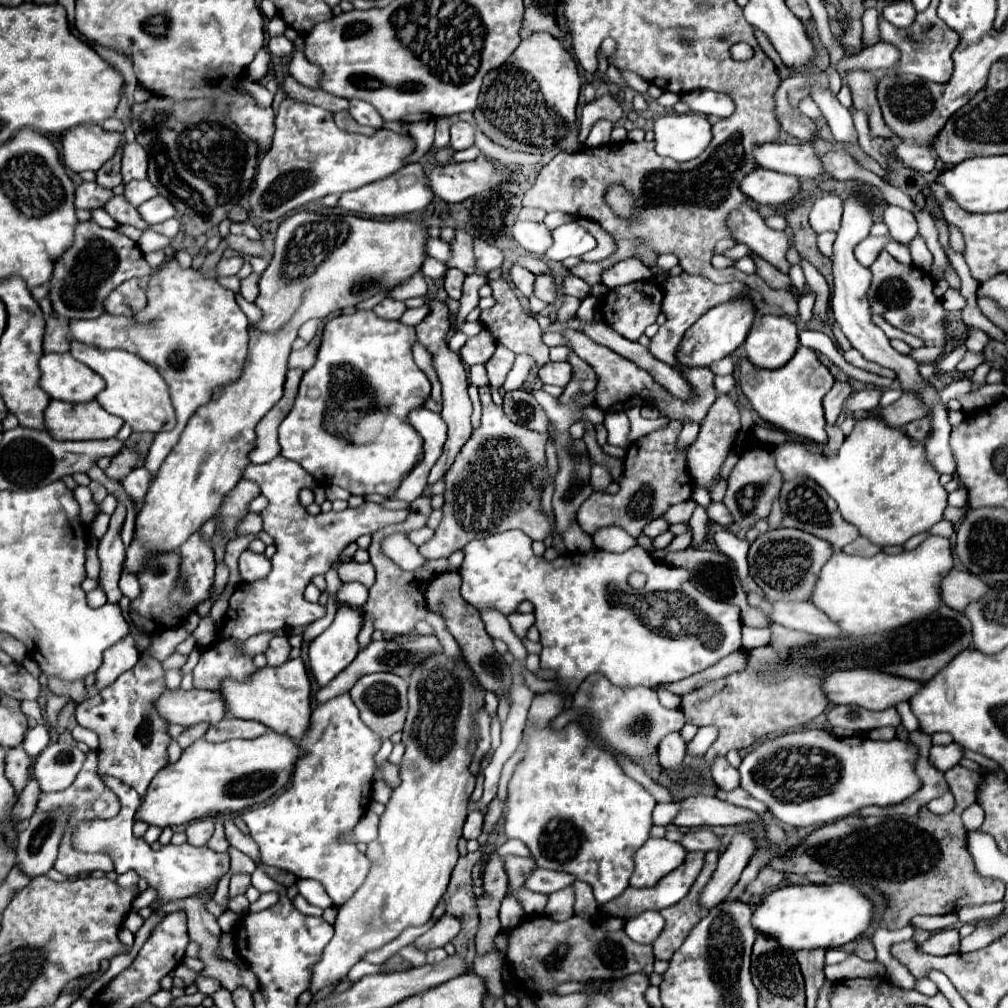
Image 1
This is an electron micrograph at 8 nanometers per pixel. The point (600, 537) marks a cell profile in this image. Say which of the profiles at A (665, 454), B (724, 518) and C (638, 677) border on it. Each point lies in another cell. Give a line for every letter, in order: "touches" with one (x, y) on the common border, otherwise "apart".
A: touches (616, 525)
B: apart
C: touches (615, 552)

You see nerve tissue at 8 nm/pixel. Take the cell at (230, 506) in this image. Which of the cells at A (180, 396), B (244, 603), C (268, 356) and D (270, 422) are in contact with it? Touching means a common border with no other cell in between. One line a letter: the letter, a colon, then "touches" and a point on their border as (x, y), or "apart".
A: apart
B: touches (254, 483)
C: touches (226, 494)
D: apart

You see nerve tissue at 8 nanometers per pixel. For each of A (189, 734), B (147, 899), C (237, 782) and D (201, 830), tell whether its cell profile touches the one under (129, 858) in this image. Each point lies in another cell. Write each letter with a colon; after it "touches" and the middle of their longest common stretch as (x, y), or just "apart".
A: apart
B: touches (154, 889)
C: touches (137, 808)
D: touches (195, 846)

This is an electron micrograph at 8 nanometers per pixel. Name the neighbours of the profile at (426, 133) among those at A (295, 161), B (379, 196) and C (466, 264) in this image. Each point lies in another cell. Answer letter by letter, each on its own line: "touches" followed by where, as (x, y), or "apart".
A: touches (413, 151)
B: touches (412, 162)
C: apart

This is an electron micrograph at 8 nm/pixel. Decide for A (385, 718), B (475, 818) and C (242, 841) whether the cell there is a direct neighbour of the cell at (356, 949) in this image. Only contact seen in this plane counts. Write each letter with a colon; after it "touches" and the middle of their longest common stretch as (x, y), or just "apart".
A: touches (407, 704)
B: touches (464, 822)
C: apart

